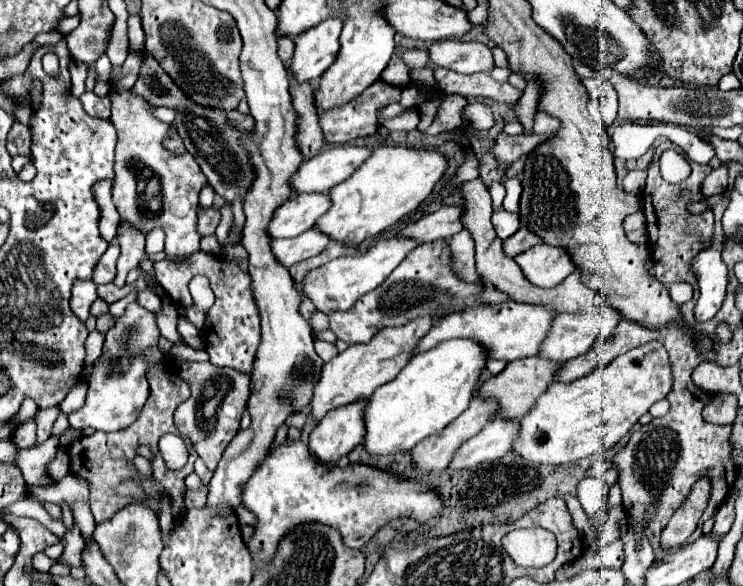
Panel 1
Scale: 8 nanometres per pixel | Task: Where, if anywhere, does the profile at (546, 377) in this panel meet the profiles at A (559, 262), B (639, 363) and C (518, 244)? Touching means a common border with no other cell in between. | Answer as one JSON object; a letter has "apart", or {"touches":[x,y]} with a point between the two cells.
{"A":"apart","B":{"touches":[537,400]},"C":"apart"}

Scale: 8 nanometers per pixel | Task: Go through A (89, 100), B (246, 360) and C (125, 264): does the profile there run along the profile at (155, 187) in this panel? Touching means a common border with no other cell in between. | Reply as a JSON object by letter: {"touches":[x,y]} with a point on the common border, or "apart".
{"A":{"touches":[110,104]},"B":{"touches":[184,257]},"C":{"touches":[134,228]}}

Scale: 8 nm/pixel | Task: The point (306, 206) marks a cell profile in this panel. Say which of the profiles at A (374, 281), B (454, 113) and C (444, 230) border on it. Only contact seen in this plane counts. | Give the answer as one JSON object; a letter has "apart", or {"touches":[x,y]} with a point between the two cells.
{"A":"apart","B":"apart","C":"apart"}

